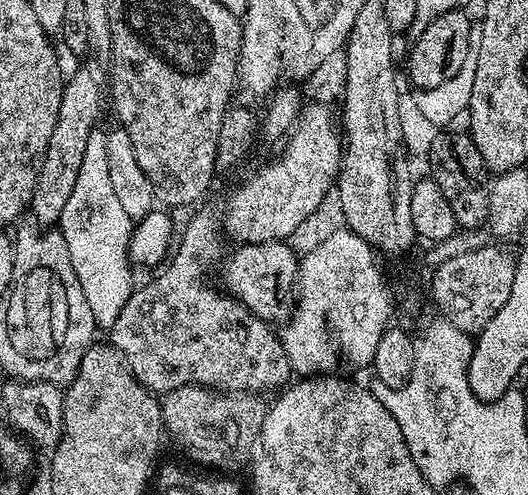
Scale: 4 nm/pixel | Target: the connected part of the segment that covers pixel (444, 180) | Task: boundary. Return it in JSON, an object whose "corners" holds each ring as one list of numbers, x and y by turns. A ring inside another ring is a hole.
{"corners":[[454,129,443,130,443,135,438,135,431,141,429,174,434,183,440,185,440,193,448,197,448,205,452,205,458,227,474,233,485,228,490,217,492,175,487,171,484,157,480,157,480,149,476,149,470,134,465,130,452,130]]}

